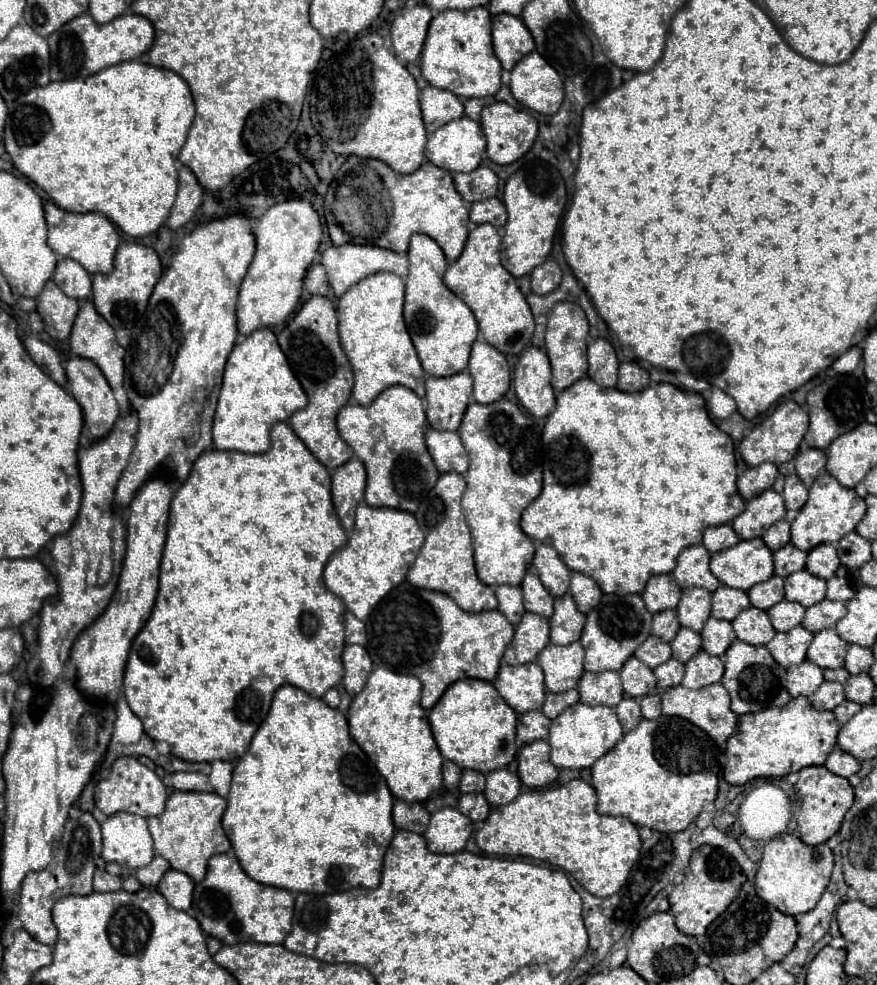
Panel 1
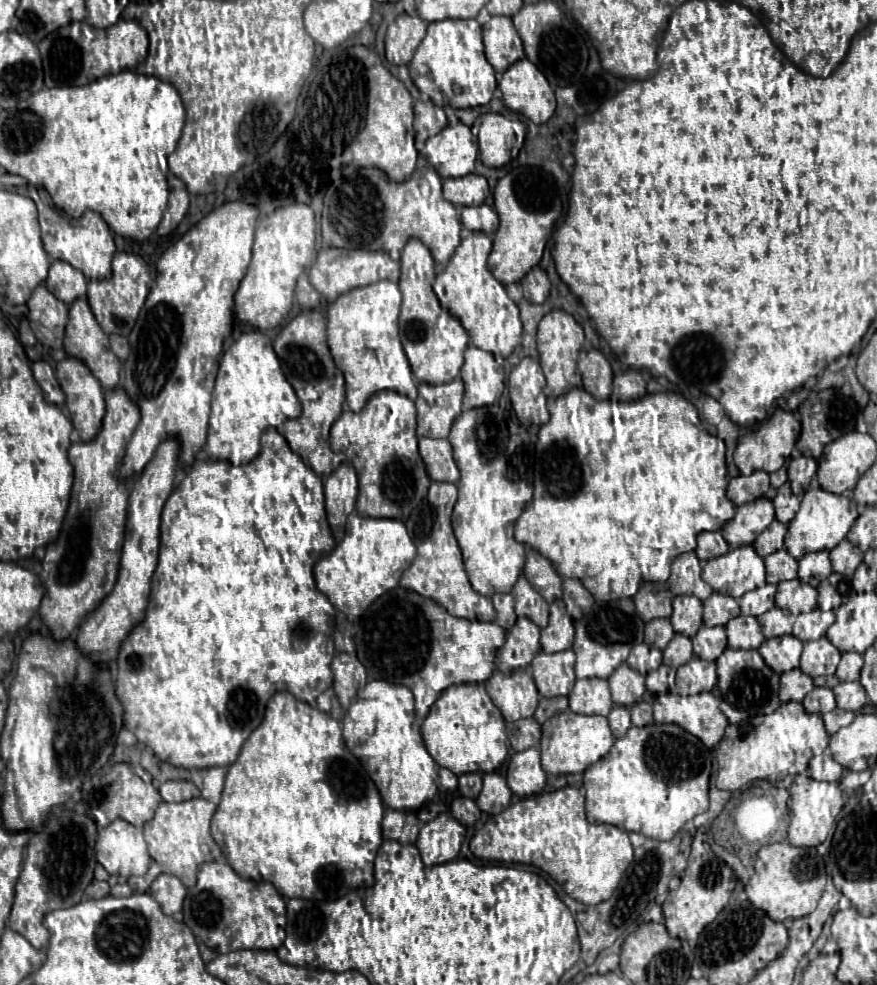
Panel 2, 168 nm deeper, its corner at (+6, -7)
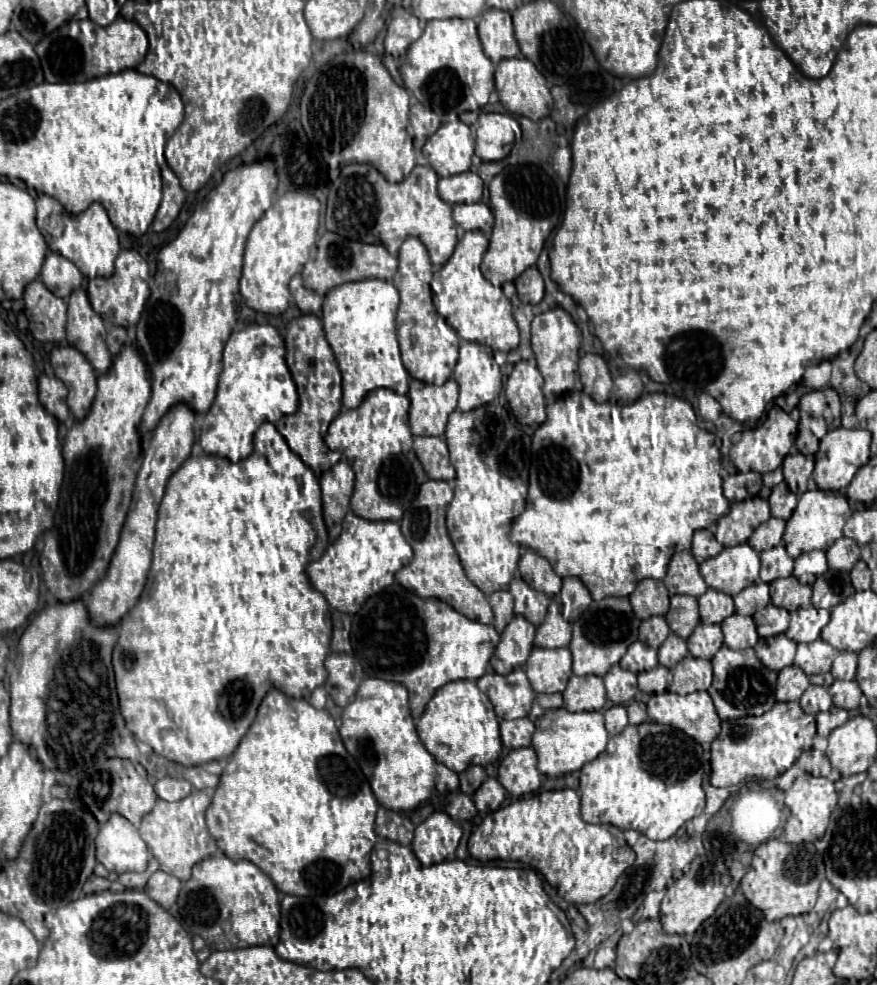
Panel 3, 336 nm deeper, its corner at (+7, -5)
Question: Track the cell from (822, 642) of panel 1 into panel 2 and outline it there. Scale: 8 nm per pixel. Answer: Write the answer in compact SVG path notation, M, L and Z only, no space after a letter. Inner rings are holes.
M827 637L817 641L809 641L801 653L801 671L809 677L817 675L833 675L839 665L841 651L829 643Z

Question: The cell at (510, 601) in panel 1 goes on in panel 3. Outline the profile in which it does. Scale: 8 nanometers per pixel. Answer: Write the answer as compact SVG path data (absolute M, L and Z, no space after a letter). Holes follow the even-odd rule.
M496 591L490 595L490 605L494 609L496 621L494 627L498 633L504 631L504 627L514 619L514 611L512 611L512 595L508 591Z

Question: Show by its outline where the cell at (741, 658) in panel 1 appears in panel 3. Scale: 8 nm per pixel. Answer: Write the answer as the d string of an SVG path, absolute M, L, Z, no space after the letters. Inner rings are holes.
M722 645L720 651L712 657L712 665L714 665L714 681L708 689L708 693L712 695L714 707L722 721L740 719L740 717L748 717L748 715L762 715L774 707L776 671L766 669L760 663L760 659L756 657L754 649L734 651L734 649Z

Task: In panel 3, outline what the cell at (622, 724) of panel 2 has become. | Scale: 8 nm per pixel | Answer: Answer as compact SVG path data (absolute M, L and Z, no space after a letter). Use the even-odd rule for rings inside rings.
M612 705L610 709L606 709L604 717L606 717L606 731L610 735L618 735L628 725L628 715L624 705Z

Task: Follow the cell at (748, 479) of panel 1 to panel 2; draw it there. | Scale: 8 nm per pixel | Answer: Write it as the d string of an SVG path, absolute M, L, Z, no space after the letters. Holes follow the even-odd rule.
M753 471L749 477L733 477L727 485L727 497L735 505L743 505L763 497L769 489L769 475L765 471Z

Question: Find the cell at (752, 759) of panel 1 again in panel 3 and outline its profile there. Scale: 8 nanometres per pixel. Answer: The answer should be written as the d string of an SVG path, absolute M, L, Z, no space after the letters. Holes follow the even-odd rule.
M776 703L760 717L742 717L724 721L720 735L712 743L712 775L714 787L730 787L750 778L774 779L788 771L794 761L808 749L816 735L816 719L802 711L800 703Z

